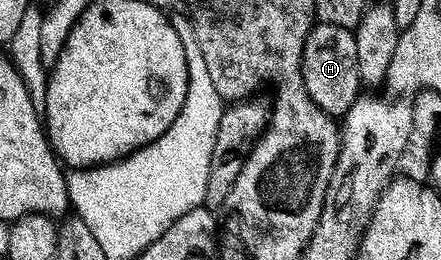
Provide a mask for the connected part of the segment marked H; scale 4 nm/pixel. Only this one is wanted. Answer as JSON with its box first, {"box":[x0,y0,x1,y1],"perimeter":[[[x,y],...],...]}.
{"box":[301,24,363,119],"perimeter":[[[314,24],[303,47],[301,70],[307,95],[311,95],[311,99],[315,99],[315,103],[335,119],[344,117],[351,103],[355,103],[355,99],[362,92],[363,82],[357,66],[355,39],[353,33],[343,27]]]}

